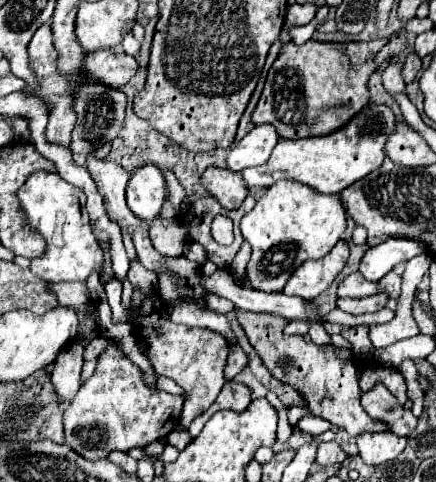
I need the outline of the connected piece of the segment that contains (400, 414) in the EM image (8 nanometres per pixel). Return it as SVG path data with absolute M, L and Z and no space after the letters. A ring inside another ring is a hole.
M383 385L363 393L361 405L365 411L369 411L373 419L379 419L388 427L393 427L395 435L407 437L417 425L417 419L413 417L413 413L409 409L403 409Z

